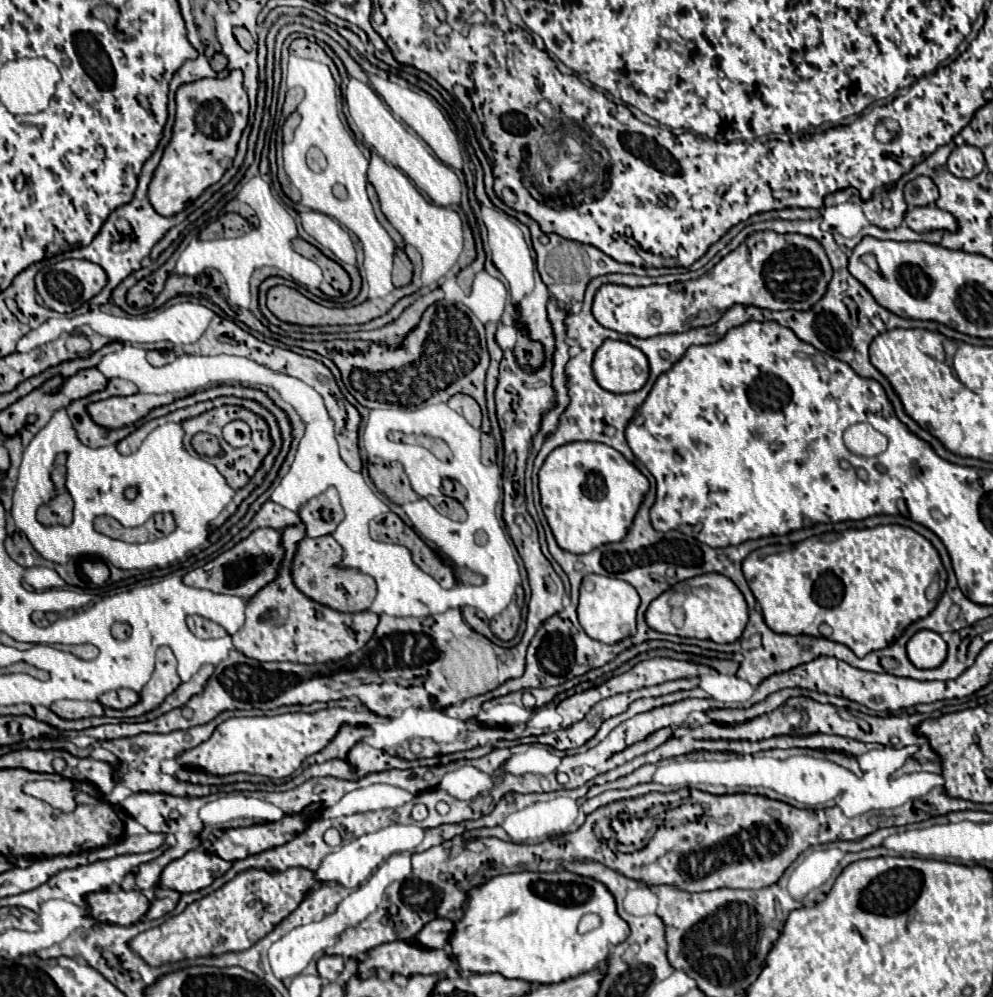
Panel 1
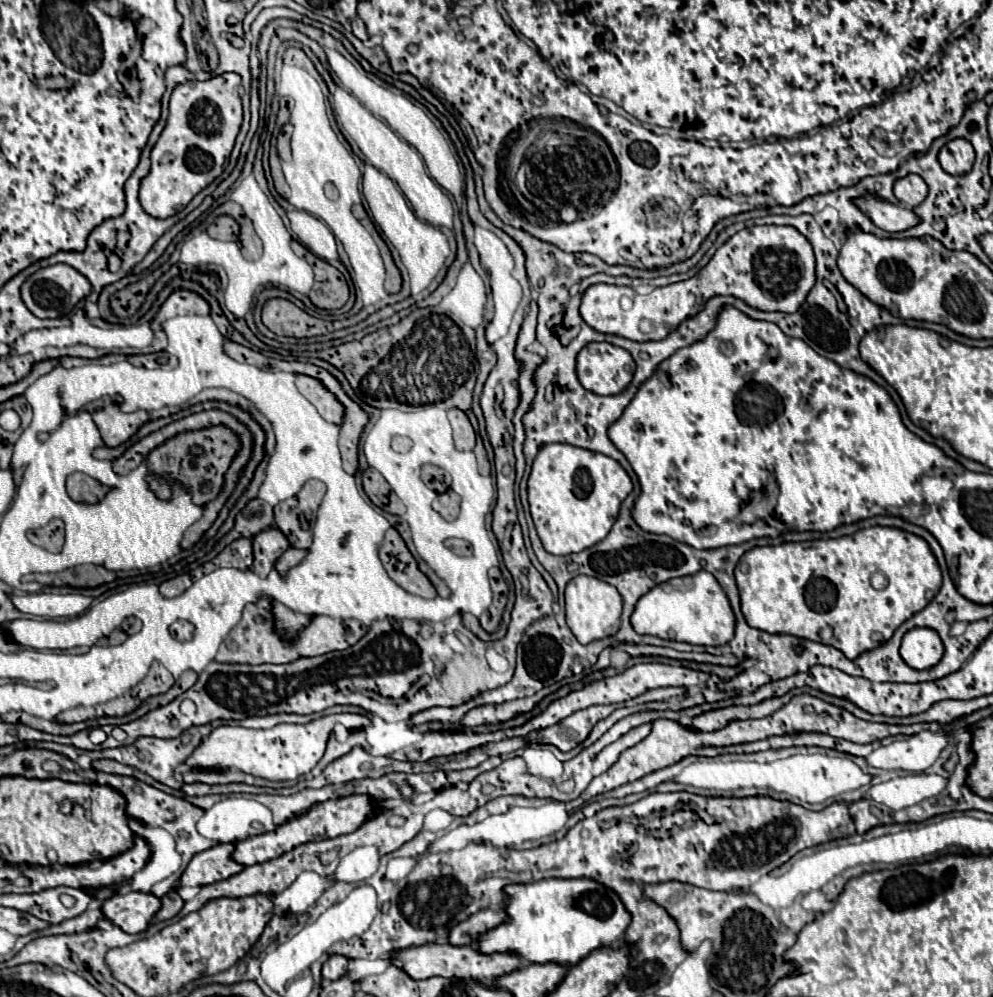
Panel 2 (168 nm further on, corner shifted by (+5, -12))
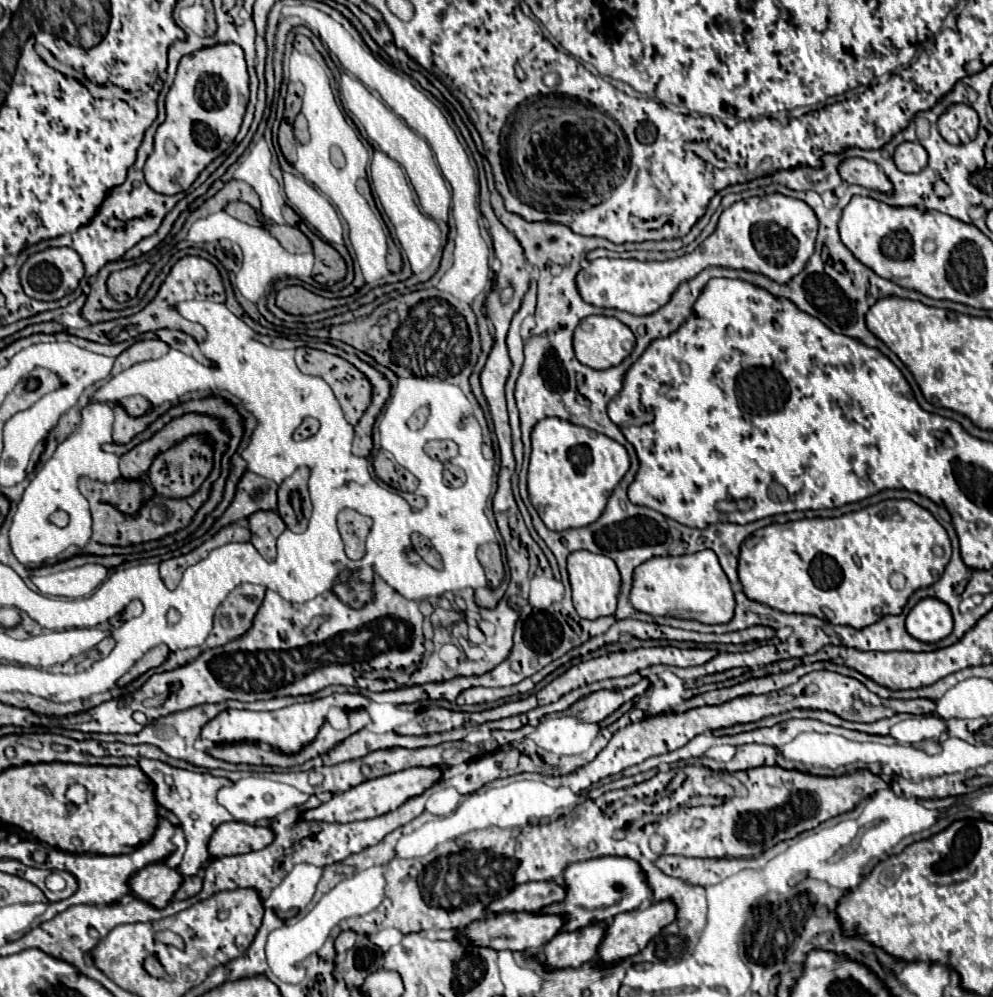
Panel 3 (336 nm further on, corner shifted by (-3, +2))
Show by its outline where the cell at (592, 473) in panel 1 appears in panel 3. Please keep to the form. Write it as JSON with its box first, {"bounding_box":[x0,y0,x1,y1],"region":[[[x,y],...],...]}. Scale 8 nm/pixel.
{"bounding_box":[529,417,631,531],"region":[[[557,417],[539,421],[531,433],[531,443],[533,443],[533,451],[531,451],[531,463],[529,463],[529,497],[539,517],[543,519],[543,523],[551,531],[579,529],[595,523],[603,515],[609,495],[629,471],[631,463],[629,463],[627,449],[617,441],[609,439],[607,435],[595,433],[591,429],[573,425]]]}

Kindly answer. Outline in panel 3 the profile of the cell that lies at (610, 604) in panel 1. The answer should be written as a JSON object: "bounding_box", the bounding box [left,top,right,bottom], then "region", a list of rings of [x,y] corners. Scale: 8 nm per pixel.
{"bounding_box":[567,551,621,621],"region":[[[575,551],[567,559],[567,571],[569,571],[571,589],[573,589],[573,605],[579,617],[595,621],[599,617],[615,615],[617,599],[621,593],[621,575],[615,561],[611,561],[605,555],[595,555],[589,551]]]}

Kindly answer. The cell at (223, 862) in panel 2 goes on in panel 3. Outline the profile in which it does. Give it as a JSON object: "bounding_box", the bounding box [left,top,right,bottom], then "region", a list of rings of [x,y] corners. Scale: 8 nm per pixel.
{"bounding_box":[209,821,273,859],"region":[[[231,821],[219,825],[211,835],[209,855],[213,859],[219,859],[219,857],[231,857],[249,851],[259,851],[267,847],[271,841],[273,841],[273,833],[269,833],[269,827]]]}

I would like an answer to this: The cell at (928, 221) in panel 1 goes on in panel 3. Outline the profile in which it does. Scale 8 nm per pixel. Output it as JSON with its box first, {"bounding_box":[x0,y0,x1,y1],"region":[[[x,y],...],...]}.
{"bounding_box":[839,159,893,195],"region":[[[845,159],[839,167],[841,179],[849,185],[861,185],[871,191],[879,191],[885,195],[893,193],[893,183],[885,173],[871,161],[865,159]]]}

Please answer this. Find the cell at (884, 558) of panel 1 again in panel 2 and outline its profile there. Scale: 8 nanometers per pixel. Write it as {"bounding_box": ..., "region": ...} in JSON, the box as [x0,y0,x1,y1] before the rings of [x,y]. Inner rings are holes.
{"bounding_box":[735,525,941,659],"region":[[[875,525],[837,539],[817,539],[801,545],[781,543],[775,547],[755,547],[739,559],[735,567],[735,581],[741,597],[741,611],[751,627],[767,633],[785,633],[833,645],[835,649],[843,651],[847,659],[855,659],[863,651],[875,649],[891,639],[895,629],[905,619],[913,617],[929,603],[925,591],[939,591],[941,571],[925,539],[897,527]],[[877,571],[885,573],[889,581],[881,591],[873,589],[869,581]]]}

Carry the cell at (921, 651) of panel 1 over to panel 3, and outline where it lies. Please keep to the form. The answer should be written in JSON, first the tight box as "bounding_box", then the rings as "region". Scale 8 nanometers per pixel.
{"bounding_box":[907,597,953,643],"region":[[[931,597],[919,601],[907,615],[907,633],[923,643],[937,643],[953,631],[953,617],[945,603]]]}

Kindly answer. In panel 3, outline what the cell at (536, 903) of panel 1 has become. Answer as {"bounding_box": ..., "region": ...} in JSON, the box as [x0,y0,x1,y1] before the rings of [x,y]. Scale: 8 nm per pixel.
{"bounding_box":[539,857,651,933],"region":[[[597,857],[593,861],[571,863],[565,867],[559,885],[567,893],[565,899],[545,905],[539,911],[541,915],[563,917],[563,927],[559,929],[559,933],[569,933],[595,923],[611,921],[615,915],[635,911],[641,907],[641,903],[645,903],[645,899],[651,899],[645,877],[641,877],[641,869],[637,869],[637,863],[627,857]]]}

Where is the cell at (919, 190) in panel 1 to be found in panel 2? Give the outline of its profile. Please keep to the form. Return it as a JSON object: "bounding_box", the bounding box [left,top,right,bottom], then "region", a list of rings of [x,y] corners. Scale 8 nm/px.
{"bounding_box":[893,175,927,207],"region":[[[905,175],[895,181],[893,193],[899,199],[901,205],[905,207],[917,207],[925,197],[927,197],[927,185],[919,175]]]}

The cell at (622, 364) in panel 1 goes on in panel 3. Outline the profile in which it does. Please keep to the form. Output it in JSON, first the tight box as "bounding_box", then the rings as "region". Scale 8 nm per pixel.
{"bounding_box":[573,315,635,371],"region":[[[591,315],[591,317],[585,317],[581,321],[581,325],[575,329],[573,347],[575,347],[577,359],[583,365],[597,369],[597,371],[603,371],[603,369],[617,367],[619,363],[623,363],[631,355],[631,351],[635,349],[635,335],[627,325],[623,325],[621,321],[617,321],[613,317]]]}

